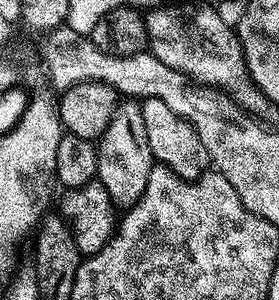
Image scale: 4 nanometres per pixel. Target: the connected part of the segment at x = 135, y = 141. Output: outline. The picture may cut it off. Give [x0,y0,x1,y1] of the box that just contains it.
[96,99,154,210]

